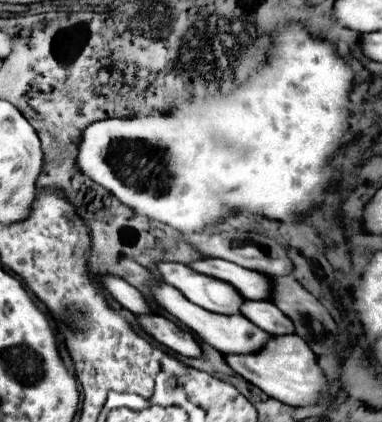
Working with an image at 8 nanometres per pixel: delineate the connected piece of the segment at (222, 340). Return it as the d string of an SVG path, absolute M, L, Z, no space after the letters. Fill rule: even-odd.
M159 283L153 289L153 295L155 295L155 301L163 309L167 309L173 317L177 317L179 321L183 321L205 343L213 345L221 353L257 353L257 349L265 349L265 341L269 341L269 333L265 333L263 329L259 329L257 325L253 325L247 317L243 317L243 315L219 315L219 313L205 311L199 305L193 305L179 289L173 289L167 283Z

